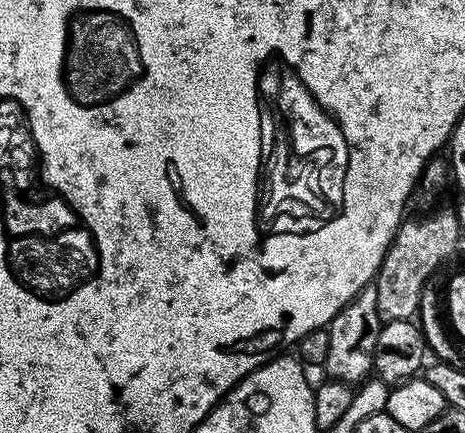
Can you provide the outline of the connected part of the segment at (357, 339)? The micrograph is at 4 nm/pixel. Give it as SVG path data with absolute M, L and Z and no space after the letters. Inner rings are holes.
M373 284L363 287L341 311L329 321L327 327L327 360L324 373L335 382L361 384L373 374L373 357L375 356L375 340L379 340L379 332L383 323L378 313L378 297Z

